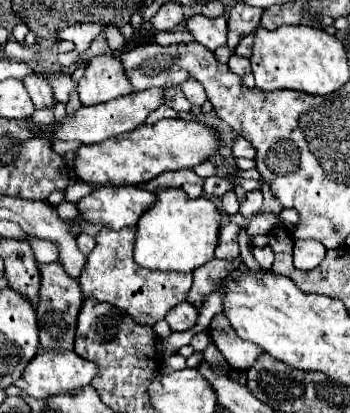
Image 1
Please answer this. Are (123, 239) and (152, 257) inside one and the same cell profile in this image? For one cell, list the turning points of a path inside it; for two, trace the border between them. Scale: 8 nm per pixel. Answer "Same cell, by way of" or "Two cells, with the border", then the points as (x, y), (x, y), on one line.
Two cells, with the border (137, 227), (133, 257), (140, 266), (148, 270), (157, 270), (165, 273), (193, 273)

